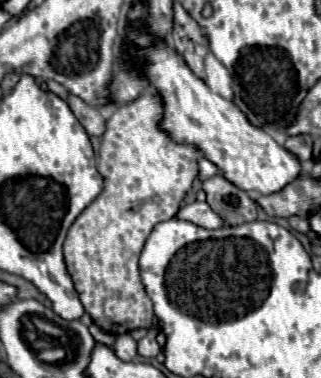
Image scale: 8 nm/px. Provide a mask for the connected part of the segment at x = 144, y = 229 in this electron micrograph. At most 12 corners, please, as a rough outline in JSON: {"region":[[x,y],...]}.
{"region":[[155,87],[113,113],[63,245],[97,327],[149,329],[139,255],[199,175]]}

